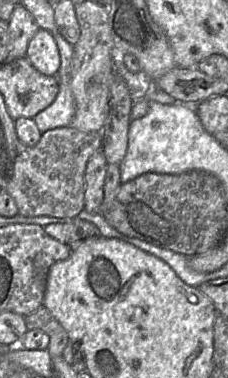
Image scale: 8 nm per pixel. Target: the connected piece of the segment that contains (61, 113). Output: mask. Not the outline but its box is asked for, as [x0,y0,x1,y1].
[33,31,75,133]

